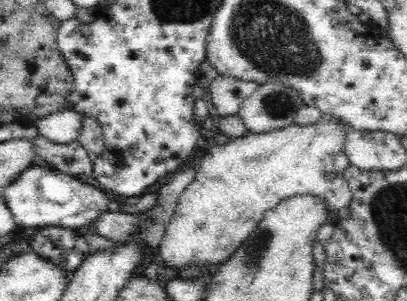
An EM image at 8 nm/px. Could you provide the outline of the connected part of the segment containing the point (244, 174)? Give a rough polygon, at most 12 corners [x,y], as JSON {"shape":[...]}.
{"shape":[[337,118],[209,148],[156,249],[222,263],[291,195],[352,193]]}

